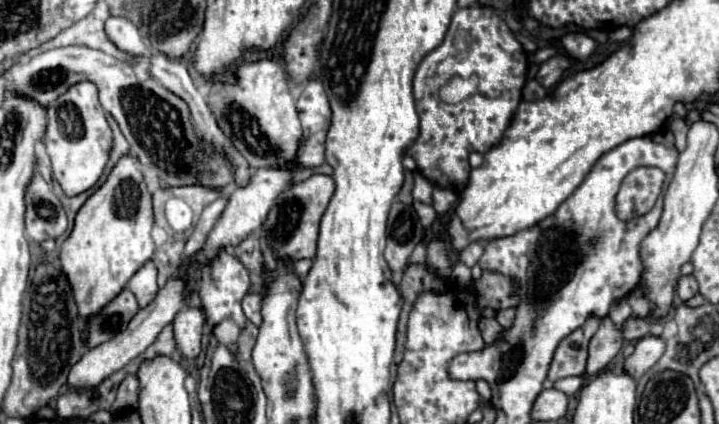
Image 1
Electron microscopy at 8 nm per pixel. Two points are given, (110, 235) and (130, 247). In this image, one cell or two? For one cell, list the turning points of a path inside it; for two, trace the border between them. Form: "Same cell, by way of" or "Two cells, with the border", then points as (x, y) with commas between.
Same cell, by way of (122, 239)

